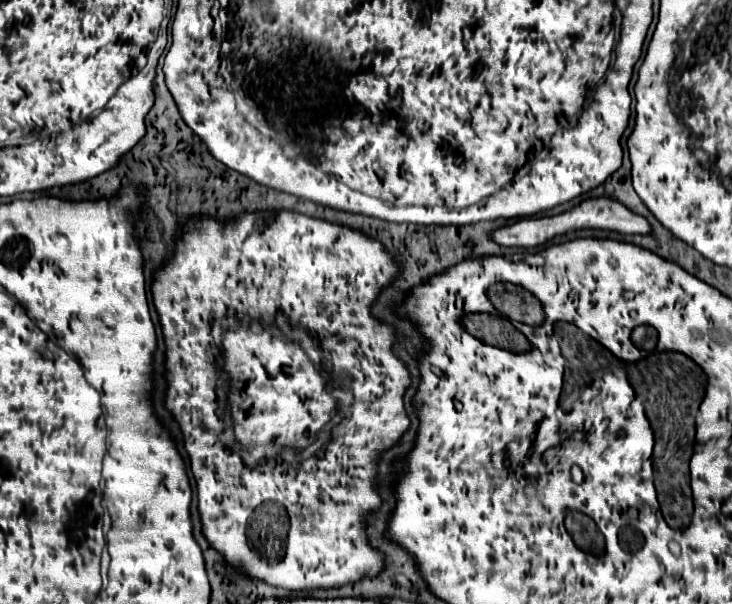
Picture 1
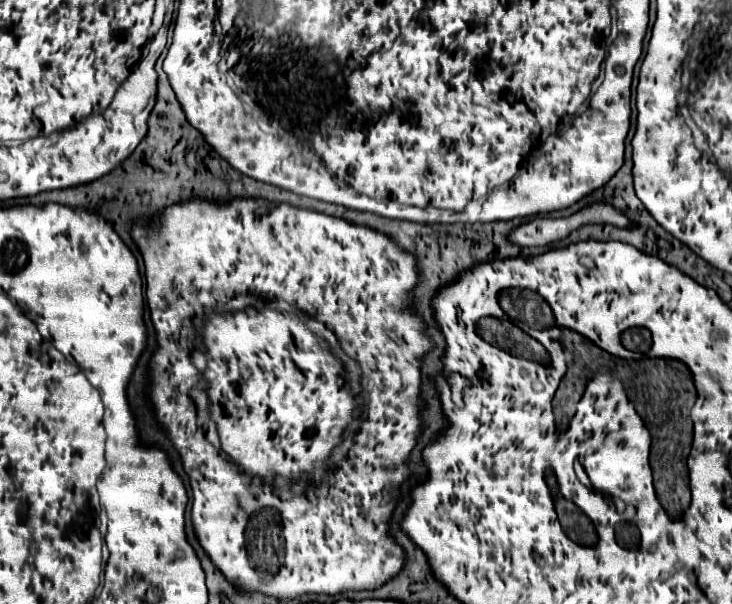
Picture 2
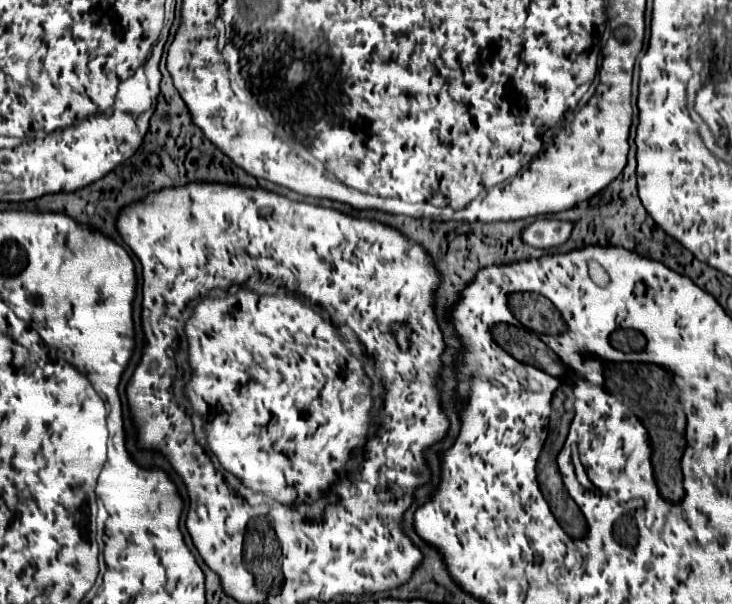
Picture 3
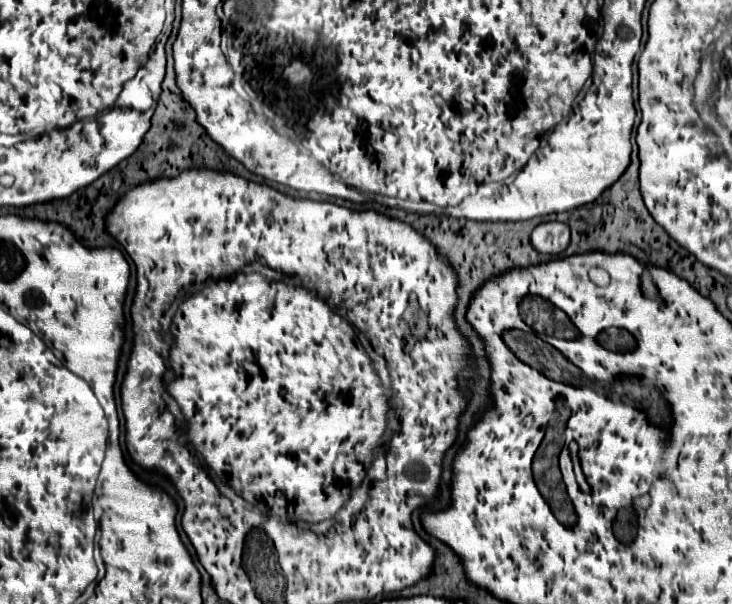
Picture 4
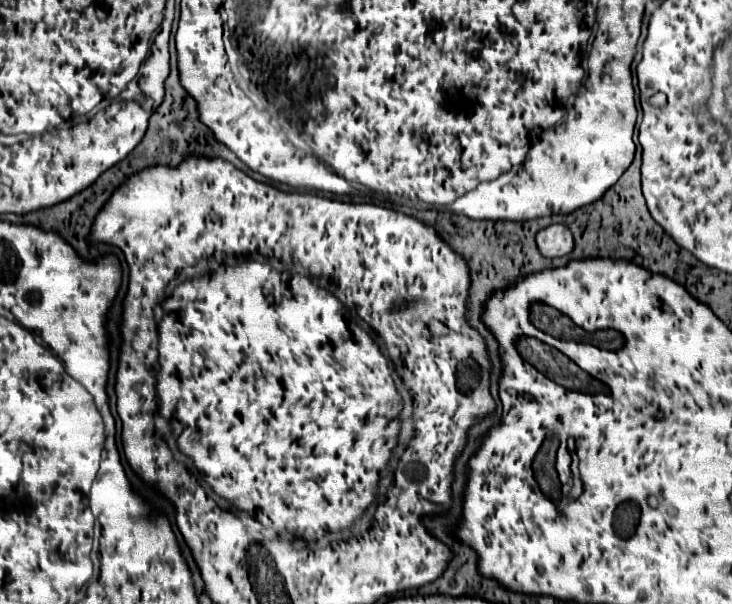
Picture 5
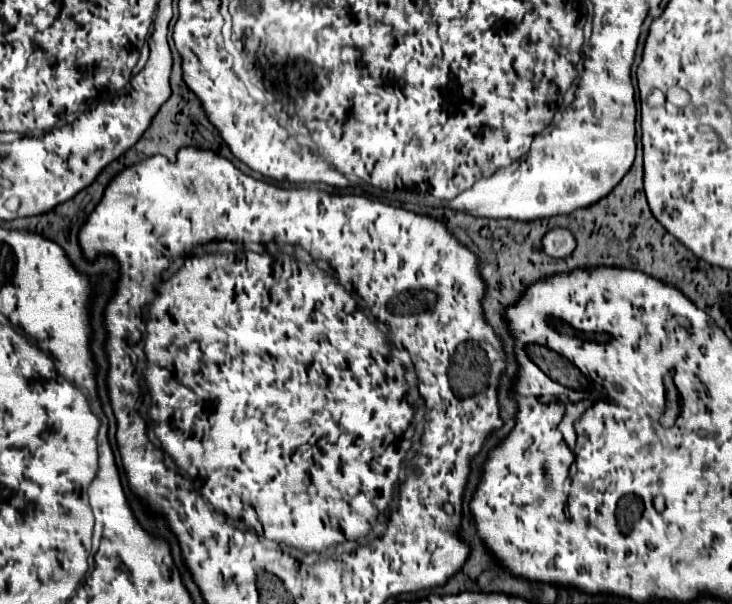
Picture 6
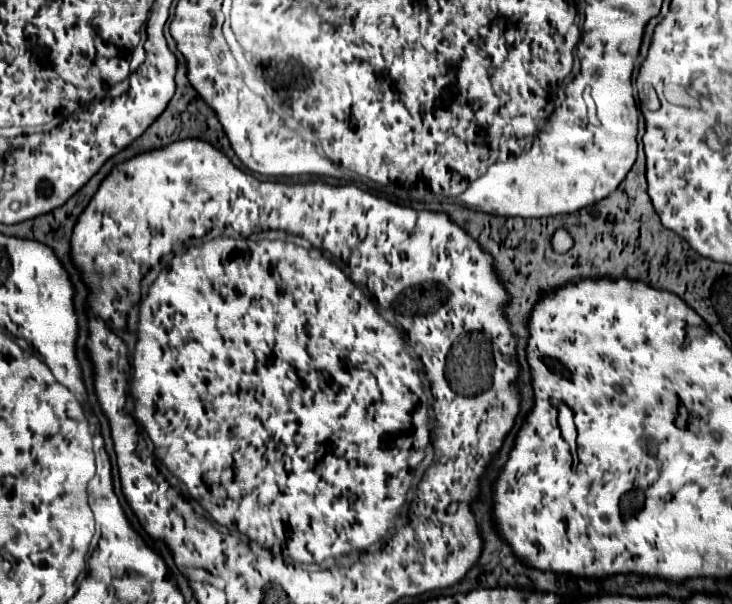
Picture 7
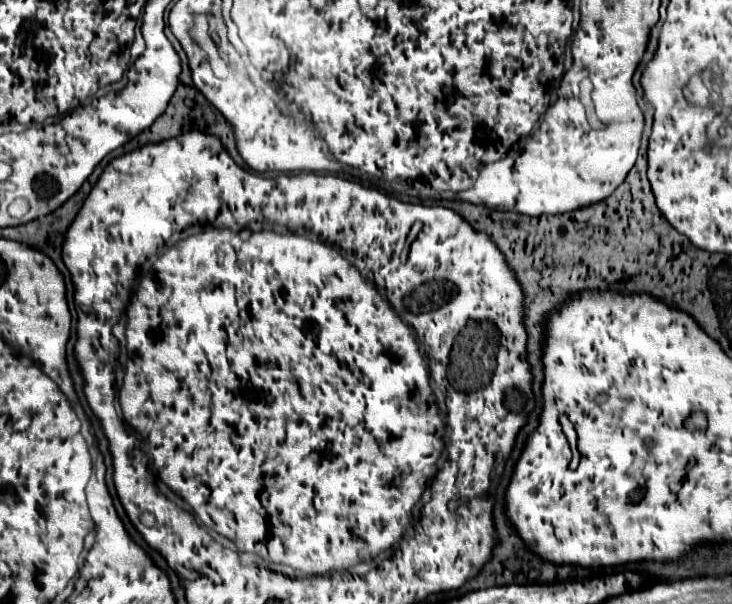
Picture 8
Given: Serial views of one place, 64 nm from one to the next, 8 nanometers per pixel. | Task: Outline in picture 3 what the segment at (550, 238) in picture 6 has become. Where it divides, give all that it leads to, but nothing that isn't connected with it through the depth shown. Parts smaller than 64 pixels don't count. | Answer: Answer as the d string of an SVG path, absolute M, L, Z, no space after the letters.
M536 220L530 224L524 232L522 238L526 244L540 248L540 250L550 250L560 244L564 244L570 238L572 224L562 222L562 220Z

